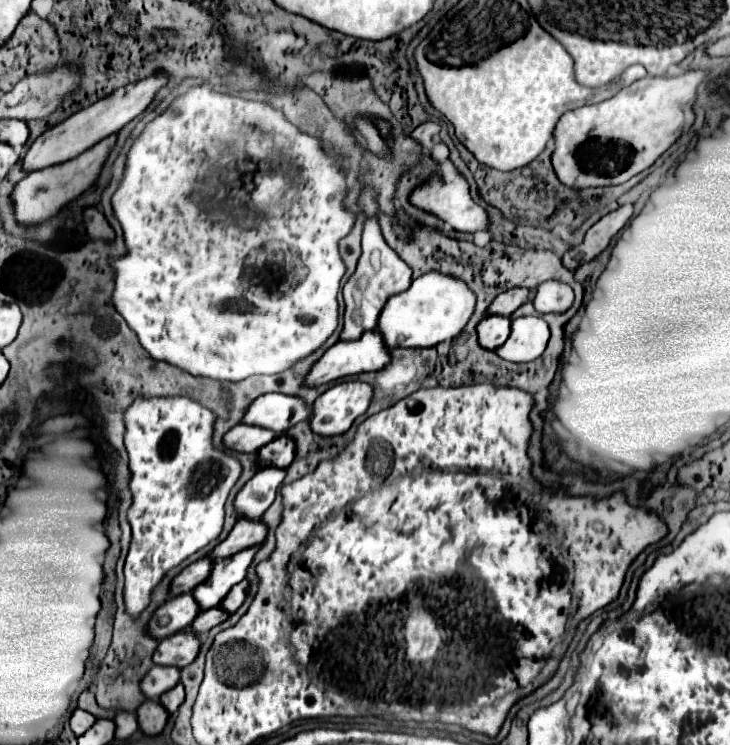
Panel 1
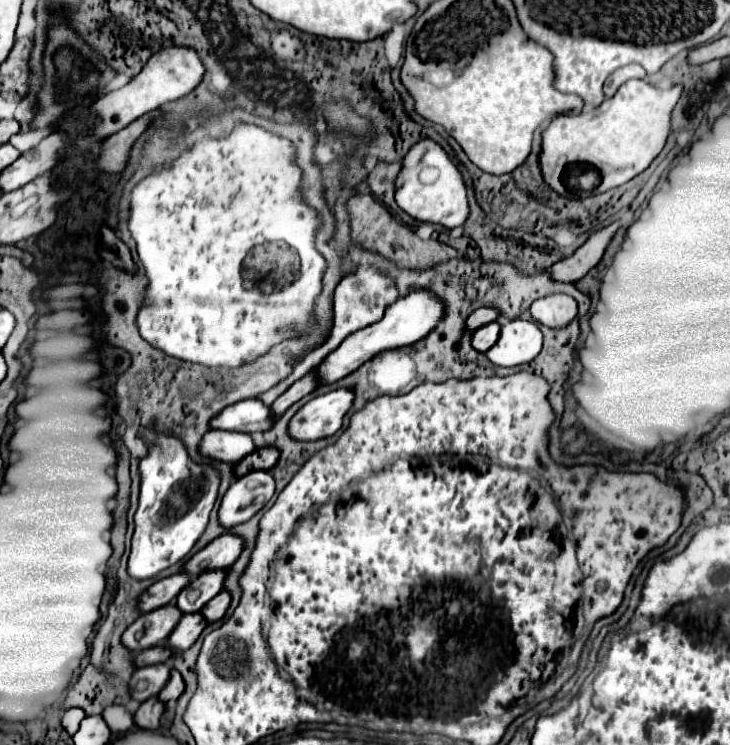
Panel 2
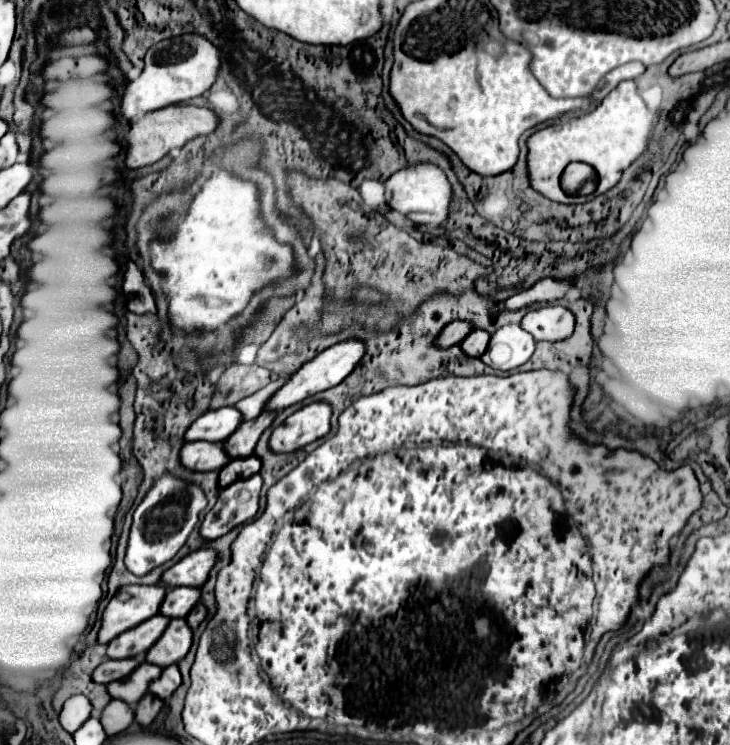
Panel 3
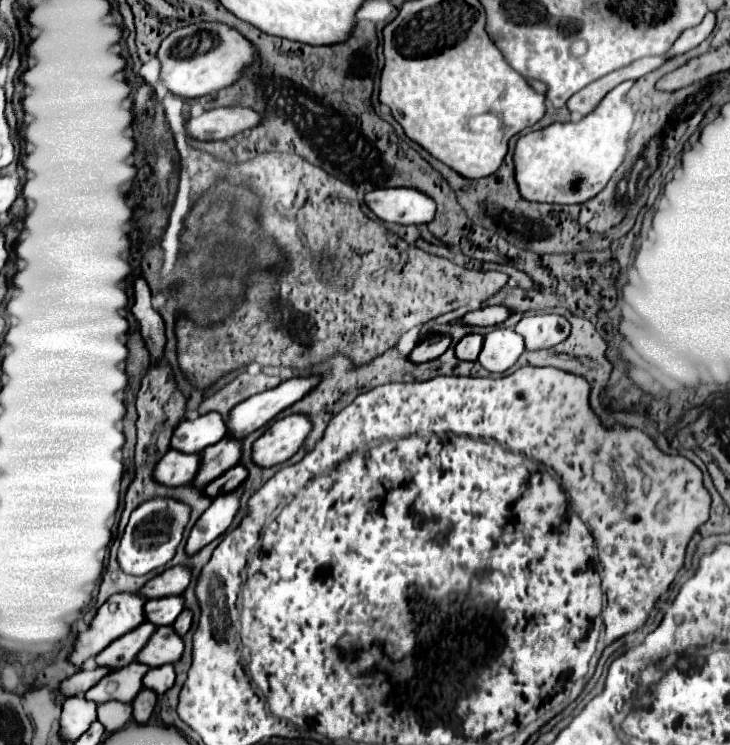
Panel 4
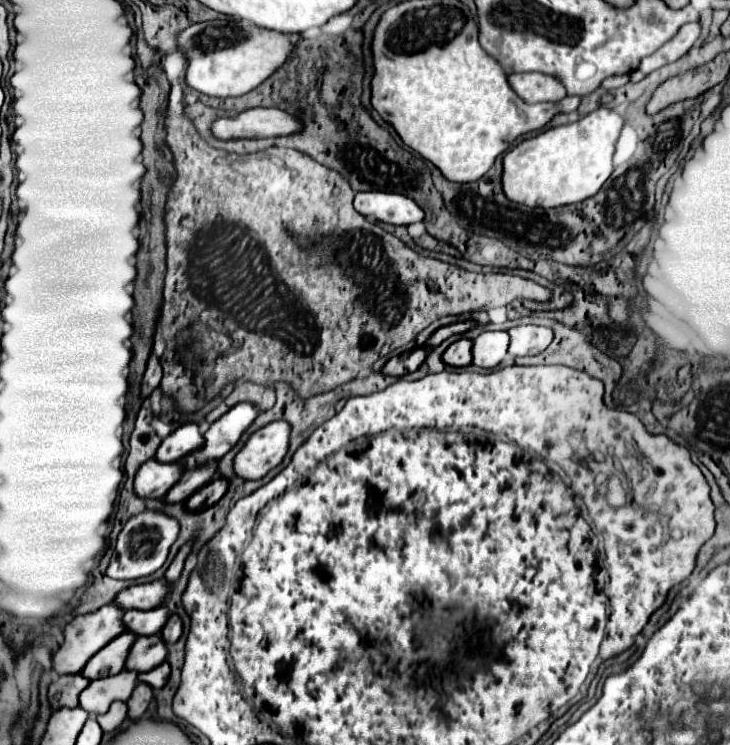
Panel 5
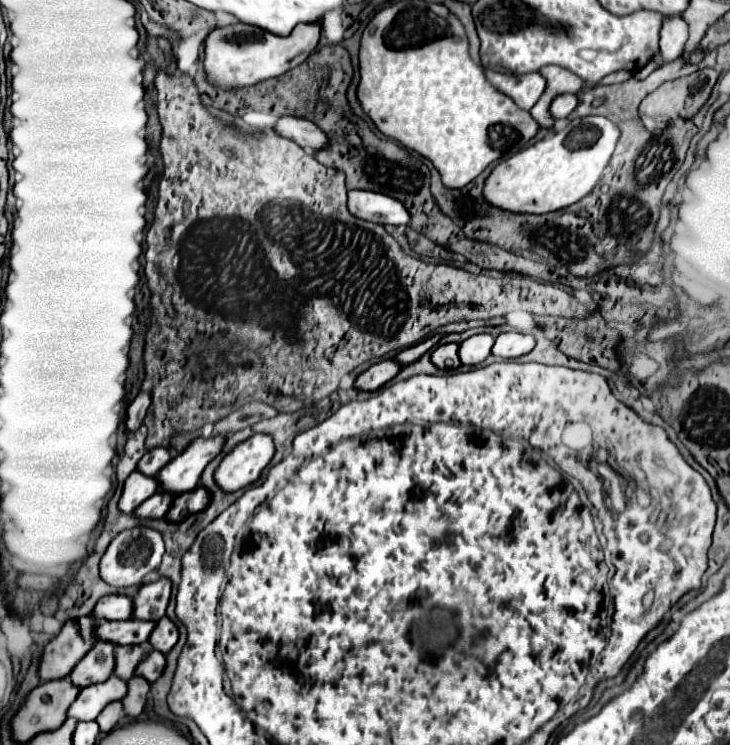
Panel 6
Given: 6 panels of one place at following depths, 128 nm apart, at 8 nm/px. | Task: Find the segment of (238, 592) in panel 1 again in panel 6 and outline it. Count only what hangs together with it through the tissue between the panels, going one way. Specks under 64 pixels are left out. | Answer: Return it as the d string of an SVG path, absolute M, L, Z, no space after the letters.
M164 616L162 620L156 622L156 628L154 628L152 636L148 638L148 642L152 644L152 648L160 650L162 654L170 652L170 648L178 642L178 628L176 628L176 624L168 616Z

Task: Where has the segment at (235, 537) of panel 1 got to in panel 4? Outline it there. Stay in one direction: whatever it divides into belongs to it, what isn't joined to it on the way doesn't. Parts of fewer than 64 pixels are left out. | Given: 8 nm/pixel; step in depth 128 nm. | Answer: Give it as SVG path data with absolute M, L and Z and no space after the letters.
M190 566L168 568L162 574L158 574L156 578L152 578L140 590L140 594L148 596L148 598L164 598L164 596L182 594L186 590L186 586L190 584L190 576L192 576L192 568Z

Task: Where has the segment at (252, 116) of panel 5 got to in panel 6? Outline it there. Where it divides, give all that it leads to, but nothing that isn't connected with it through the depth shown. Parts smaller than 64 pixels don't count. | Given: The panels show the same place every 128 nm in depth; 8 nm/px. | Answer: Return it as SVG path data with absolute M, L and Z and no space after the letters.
M278 116L274 122L274 132L288 140L294 140L304 150L324 148L328 142L324 132L314 122L298 116Z

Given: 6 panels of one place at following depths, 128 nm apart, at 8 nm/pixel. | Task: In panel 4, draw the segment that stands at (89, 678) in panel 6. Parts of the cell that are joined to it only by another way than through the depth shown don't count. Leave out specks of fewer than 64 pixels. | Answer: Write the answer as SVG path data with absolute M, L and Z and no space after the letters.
M152 622L140 624L140 628L124 634L120 640L114 640L104 652L96 656L98 666L110 666L110 668L124 668L132 660L136 660L138 652L146 646L150 636L156 632L156 626Z

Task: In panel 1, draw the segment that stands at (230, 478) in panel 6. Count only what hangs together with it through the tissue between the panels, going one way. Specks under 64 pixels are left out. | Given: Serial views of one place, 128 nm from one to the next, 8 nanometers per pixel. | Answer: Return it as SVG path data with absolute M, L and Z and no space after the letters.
M350 380L336 384L312 404L312 408L316 408L316 416L312 416L310 426L322 436L344 434L356 418L366 414L372 398L374 388L368 382Z

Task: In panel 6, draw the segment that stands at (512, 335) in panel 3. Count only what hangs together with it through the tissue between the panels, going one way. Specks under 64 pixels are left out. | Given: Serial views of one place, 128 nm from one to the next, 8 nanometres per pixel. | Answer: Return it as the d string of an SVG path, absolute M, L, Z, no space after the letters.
M476 334L468 340L464 340L460 344L460 360L462 364L474 366L474 364L482 364L490 354L492 354L492 346L494 346L496 338L492 334Z

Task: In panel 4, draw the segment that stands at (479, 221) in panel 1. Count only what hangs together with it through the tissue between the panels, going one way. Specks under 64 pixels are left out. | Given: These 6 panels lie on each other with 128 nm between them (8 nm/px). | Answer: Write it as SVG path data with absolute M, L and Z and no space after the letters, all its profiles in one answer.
M378 188L364 196L370 210L386 222L430 224L436 216L436 202L418 188Z

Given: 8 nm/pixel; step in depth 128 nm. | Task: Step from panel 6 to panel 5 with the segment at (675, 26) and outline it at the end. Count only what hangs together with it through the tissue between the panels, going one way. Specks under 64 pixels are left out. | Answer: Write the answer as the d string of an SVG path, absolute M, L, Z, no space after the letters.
M700 22L684 24L680 28L680 32L672 40L668 40L668 44L664 44L664 48L658 48L652 56L644 58L638 66L638 70L644 74L650 74L656 68L662 68L664 64L680 60L696 44L698 36L700 36Z

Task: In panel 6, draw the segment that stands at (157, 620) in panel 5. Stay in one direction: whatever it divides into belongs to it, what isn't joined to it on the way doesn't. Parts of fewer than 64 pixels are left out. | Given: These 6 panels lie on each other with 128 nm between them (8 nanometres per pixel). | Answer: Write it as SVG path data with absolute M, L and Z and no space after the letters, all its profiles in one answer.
M102 620L100 640L112 640L114 644L144 644L148 642L156 622L152 620Z

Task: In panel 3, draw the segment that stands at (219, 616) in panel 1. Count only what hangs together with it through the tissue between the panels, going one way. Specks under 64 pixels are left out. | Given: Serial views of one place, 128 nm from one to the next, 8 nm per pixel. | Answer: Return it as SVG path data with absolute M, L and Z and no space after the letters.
M174 618L170 620L160 640L152 646L152 650L146 652L146 662L166 668L182 660L188 654L190 646L192 646L192 628L186 624L184 618Z

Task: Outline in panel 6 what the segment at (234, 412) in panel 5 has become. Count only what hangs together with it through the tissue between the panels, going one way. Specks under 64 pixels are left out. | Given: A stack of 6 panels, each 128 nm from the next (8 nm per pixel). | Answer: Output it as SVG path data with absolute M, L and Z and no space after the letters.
M216 434L210 438L200 436L192 440L182 454L178 454L160 470L158 480L162 484L162 490L176 494L194 490L204 468L214 460L214 456L220 454L226 438L226 434Z

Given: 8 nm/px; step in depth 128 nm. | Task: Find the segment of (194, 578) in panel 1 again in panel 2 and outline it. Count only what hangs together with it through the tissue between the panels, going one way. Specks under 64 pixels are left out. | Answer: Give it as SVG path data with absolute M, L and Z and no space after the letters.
M174 574L170 578L164 578L156 584L152 584L142 596L140 596L140 610L142 612L150 612L154 608L160 608L164 604L170 604L176 600L176 596L182 592L182 588L188 586L188 582L192 580L190 574Z

